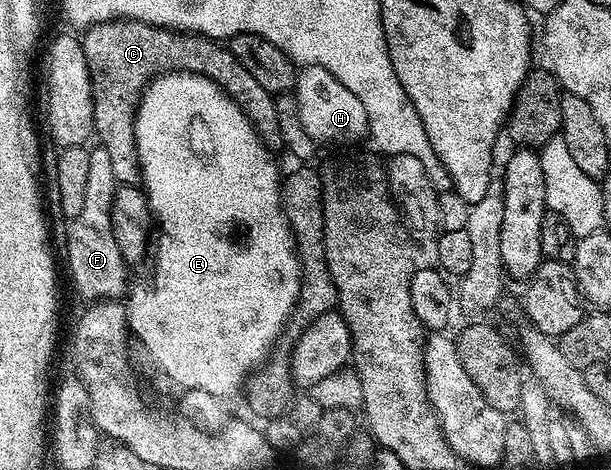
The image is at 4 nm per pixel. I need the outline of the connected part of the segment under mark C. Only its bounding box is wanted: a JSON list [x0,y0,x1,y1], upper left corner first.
[82,21,281,147]

